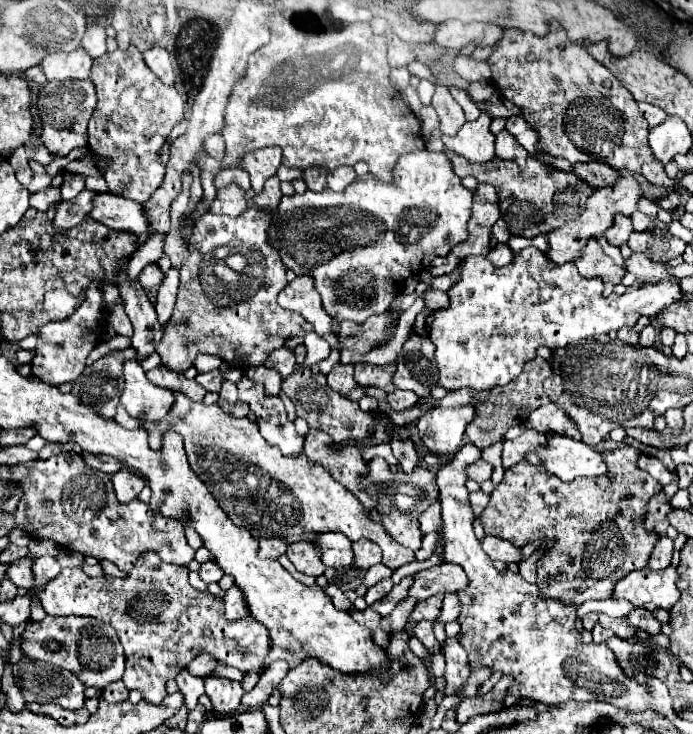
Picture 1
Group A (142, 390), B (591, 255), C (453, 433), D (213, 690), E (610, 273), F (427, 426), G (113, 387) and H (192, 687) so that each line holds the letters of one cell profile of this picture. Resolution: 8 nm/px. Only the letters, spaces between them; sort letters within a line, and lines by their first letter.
A
B E
C F
D
G
H

